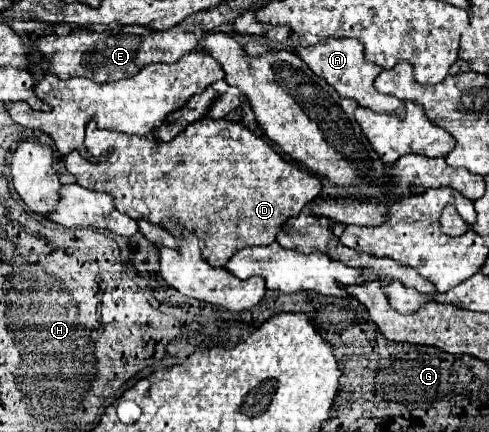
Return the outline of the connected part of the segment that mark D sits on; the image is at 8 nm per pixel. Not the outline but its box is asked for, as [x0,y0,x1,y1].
[66,119,322,267]

